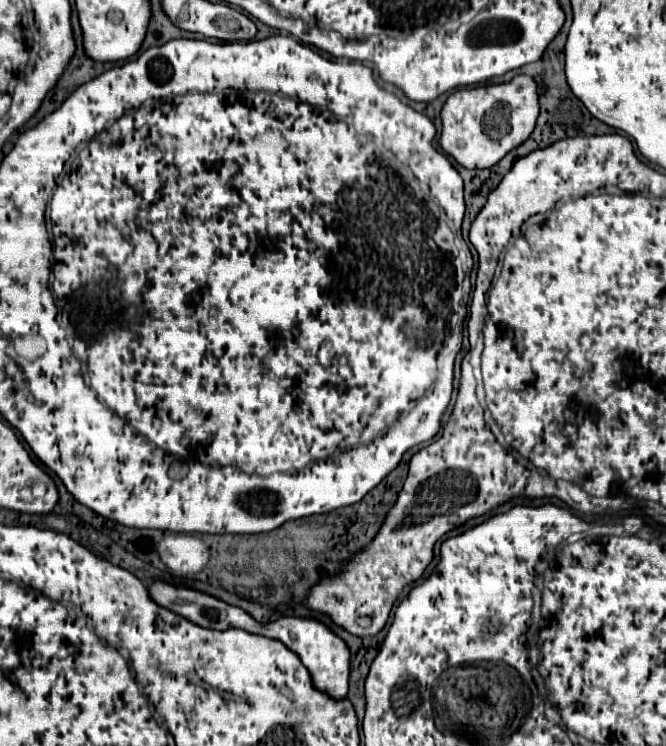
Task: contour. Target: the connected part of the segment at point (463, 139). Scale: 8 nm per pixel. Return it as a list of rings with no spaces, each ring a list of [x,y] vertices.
[[[516,75],[506,83],[460,89],[452,93],[442,107],[444,129],[440,135],[440,147],[466,169],[492,167],[532,135],[538,113],[536,83],[532,83],[528,75]]]

